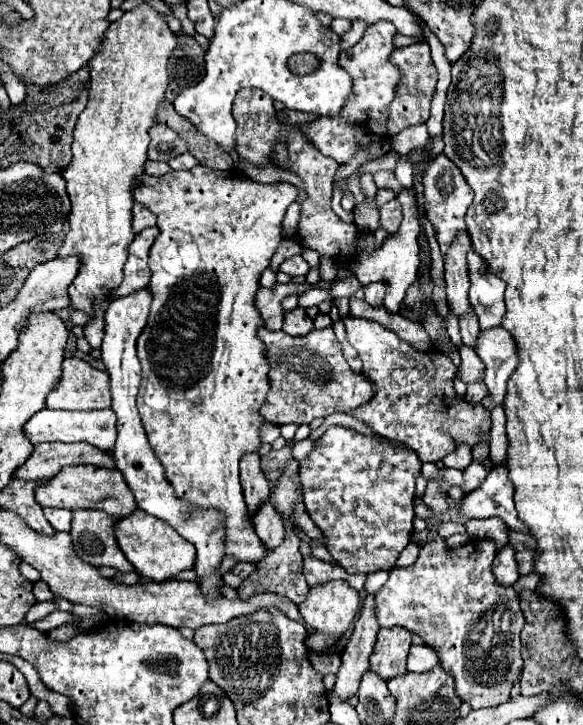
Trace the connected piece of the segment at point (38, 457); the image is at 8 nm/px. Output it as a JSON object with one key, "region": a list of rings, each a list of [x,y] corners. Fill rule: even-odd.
{"region":[[[55,441],[55,443],[39,443],[31,453],[31,459],[27,459],[23,467],[19,467],[15,477],[31,479],[31,481],[39,481],[47,477],[51,479],[61,471],[61,467],[83,465],[83,463],[115,469],[115,457],[109,451],[101,451],[91,443]]]}

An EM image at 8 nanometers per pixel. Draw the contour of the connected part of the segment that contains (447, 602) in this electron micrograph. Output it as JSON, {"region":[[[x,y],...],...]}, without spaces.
{"region":[[[441,537],[427,541],[419,557],[409,567],[393,567],[387,583],[375,593],[375,617],[379,627],[405,627],[419,635],[427,645],[439,649],[443,669],[455,679],[455,693],[461,701],[469,703],[471,709],[497,707],[511,697],[517,675],[523,669],[519,633],[525,625],[519,609],[519,597],[513,587],[495,583],[491,575],[491,563],[497,551],[489,539],[473,539],[459,549],[449,549]]]}

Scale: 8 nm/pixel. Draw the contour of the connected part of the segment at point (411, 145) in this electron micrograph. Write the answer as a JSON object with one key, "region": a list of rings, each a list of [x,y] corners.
{"region":[[[415,125],[409,129],[403,129],[399,135],[391,139],[391,149],[399,155],[409,155],[415,149],[421,149],[429,139],[427,125]]]}

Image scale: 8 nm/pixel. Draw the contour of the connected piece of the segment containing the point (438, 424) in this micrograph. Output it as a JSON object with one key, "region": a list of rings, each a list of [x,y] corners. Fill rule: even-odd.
{"region":[[[345,317],[343,323],[347,341],[359,351],[363,361],[361,373],[377,387],[371,401],[347,411],[347,415],[367,423],[377,435],[415,449],[421,461],[441,461],[461,443],[473,449],[477,443],[489,441],[491,415],[481,403],[467,403],[467,399],[455,393],[455,365],[445,353],[437,349],[419,351],[391,329],[371,319]]]}

